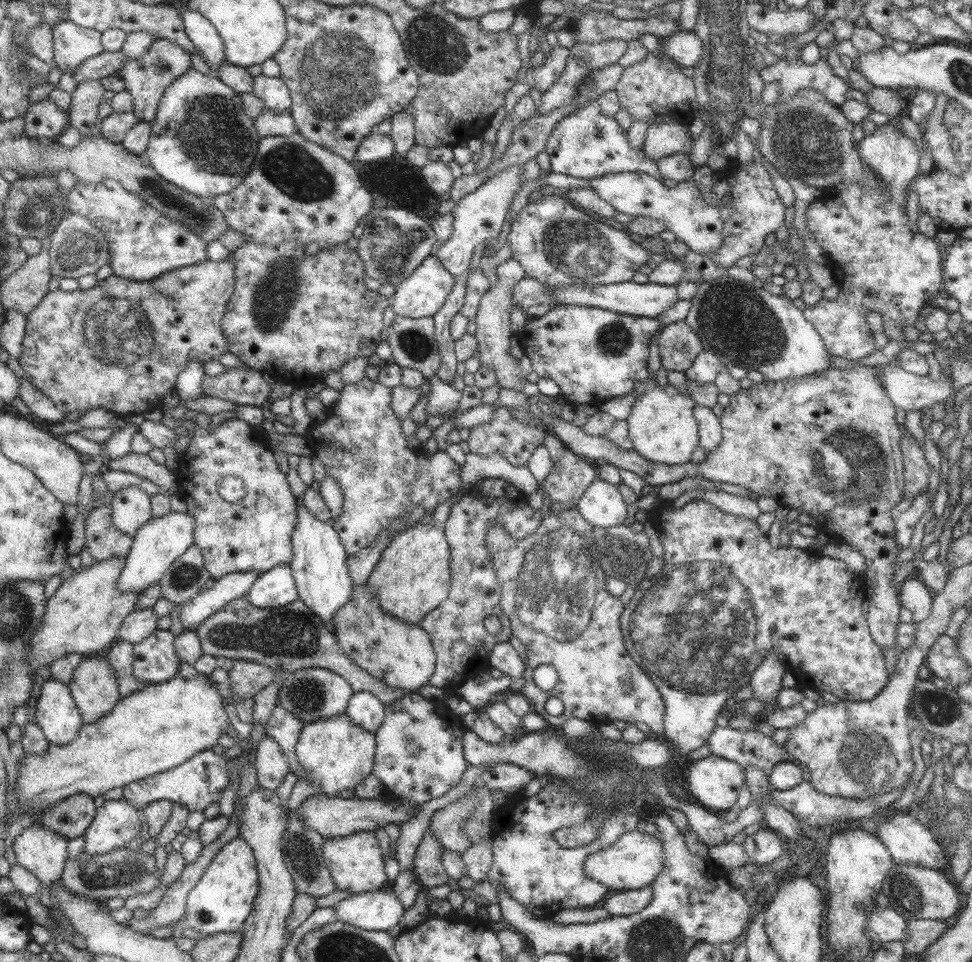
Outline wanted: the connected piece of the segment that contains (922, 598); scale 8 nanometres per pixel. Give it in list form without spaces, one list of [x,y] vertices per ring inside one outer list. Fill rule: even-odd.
[[[917,577],[900,583],[899,601],[903,608],[912,612],[913,625],[925,620],[931,612],[933,593]]]

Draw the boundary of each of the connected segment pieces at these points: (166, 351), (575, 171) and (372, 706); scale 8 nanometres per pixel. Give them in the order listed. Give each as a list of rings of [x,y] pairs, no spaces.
[[[231,254],[220,262],[212,262],[207,259],[205,262],[199,262],[199,264],[193,264],[185,268],[177,268],[148,281],[127,280],[127,277],[114,274],[101,282],[97,282],[94,287],[75,292],[75,294],[73,292],[65,292],[60,288],[51,291],[30,316],[27,316],[28,323],[24,340],[24,353],[20,358],[19,364],[31,378],[33,384],[45,396],[49,396],[53,400],[53,404],[64,413],[78,409],[82,416],[87,410],[102,408],[106,411],[114,412],[118,416],[127,416],[151,411],[159,407],[165,394],[174,390],[177,376],[183,370],[183,367],[186,366],[187,360],[195,359],[202,364],[202,362],[210,358],[217,359],[221,353],[226,352],[227,343],[226,337],[222,335],[221,320],[226,311],[225,304],[234,292],[235,279],[234,264],[229,262],[229,258],[231,258]]]
[[[596,99],[587,101],[583,108],[567,113],[555,124],[548,134],[544,152],[549,155],[550,172],[565,174],[572,178],[589,180],[617,173],[639,172],[661,182],[656,162],[651,162],[643,156],[641,150],[629,146],[621,126],[603,116]]]
[[[356,692],[351,695],[350,702],[343,712],[359,728],[369,734],[375,734],[385,718],[385,708],[382,701],[370,692]]]

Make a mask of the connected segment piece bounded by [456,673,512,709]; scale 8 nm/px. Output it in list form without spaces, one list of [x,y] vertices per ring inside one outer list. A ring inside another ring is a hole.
[[[481,673],[485,677],[483,683],[476,683],[475,679],[465,681],[457,690],[457,696],[468,702],[473,708],[489,704],[489,696],[503,692],[510,688],[512,678],[501,676],[501,678],[491,678],[488,673]]]

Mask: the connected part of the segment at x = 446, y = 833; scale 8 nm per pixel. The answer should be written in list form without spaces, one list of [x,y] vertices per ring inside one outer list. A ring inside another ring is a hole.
[[[472,788],[465,797],[436,810],[430,818],[426,831],[443,849],[461,854],[469,848],[470,842],[462,835],[462,822],[476,805],[476,790]]]

